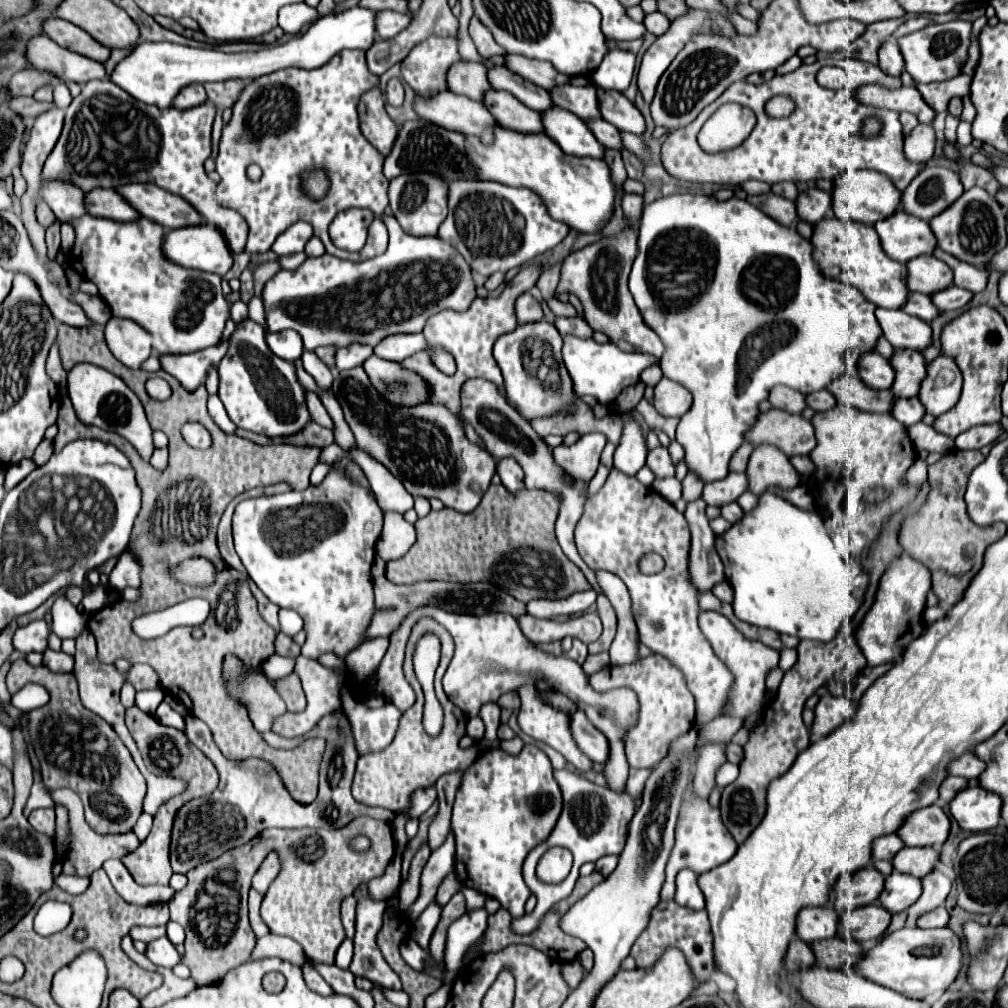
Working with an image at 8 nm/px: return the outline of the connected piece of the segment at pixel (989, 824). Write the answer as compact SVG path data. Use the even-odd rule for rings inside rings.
M982 786L966 788L950 802L950 814L956 818L960 828L968 832L984 832L996 828L1000 822L1002 798Z

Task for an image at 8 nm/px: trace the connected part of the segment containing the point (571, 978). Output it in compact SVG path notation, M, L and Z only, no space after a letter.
M578 960L566 962L562 967L562 976L564 976L564 980L566 980L566 983L572 990L582 981L584 974L585 969Z

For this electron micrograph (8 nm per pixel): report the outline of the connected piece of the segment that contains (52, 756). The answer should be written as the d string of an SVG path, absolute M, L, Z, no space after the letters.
M26 660L12 662L6 676L10 694L16 694L26 684L36 682L48 688L50 702L30 712L30 736L34 754L40 762L42 782L48 792L56 788L72 788L84 802L86 822L100 834L132 832L144 812L146 780L134 764L128 748L116 732L94 712L86 710L78 698L78 682L72 672L56 674L46 666L30 666Z

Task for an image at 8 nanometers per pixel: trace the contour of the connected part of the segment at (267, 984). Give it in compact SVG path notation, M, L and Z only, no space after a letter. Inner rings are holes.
M269 973L265 974L262 979L262 985L264 989L269 993L279 993L281 992L285 985L286 981L283 977L283 975L277 975L275 978L275 974L273 973L272 978L270 978Z

